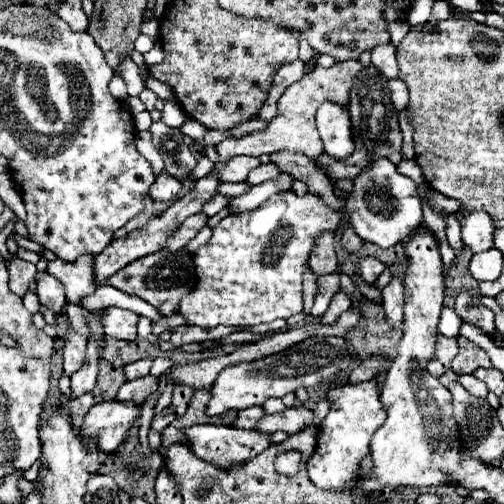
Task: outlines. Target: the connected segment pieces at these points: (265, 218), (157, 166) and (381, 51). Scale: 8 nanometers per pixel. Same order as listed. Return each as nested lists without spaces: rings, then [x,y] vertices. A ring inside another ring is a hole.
[[[292,191],[278,193],[264,201],[254,211],[242,215],[228,215],[212,229],[212,239],[200,247],[194,255],[196,265],[196,287],[190,295],[180,301],[180,315],[186,317],[188,325],[212,329],[216,325],[260,325],[276,319],[288,319],[302,313],[302,269],[308,261],[314,237],[320,231],[338,231],[342,215],[330,209],[314,195],[296,197]]]
[[[140,131],[140,133],[136,135],[136,147],[138,147],[138,151],[150,161],[154,175],[160,175],[160,171],[164,169],[164,161],[162,161],[162,157],[160,157],[158,149],[156,149],[154,143],[152,143],[150,131]]]
[[[382,45],[372,51],[372,65],[376,69],[382,69],[382,75],[388,79],[396,79],[398,65],[396,65],[396,49],[392,45]]]

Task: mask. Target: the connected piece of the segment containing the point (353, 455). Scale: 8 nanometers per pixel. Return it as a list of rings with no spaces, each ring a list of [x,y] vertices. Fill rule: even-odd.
[[[364,381],[364,383],[348,383],[328,391],[328,399],[332,401],[330,413],[320,423],[320,441],[312,457],[308,459],[308,475],[312,483],[320,489],[340,489],[344,487],[358,471],[360,461],[370,451],[370,439],[386,421],[384,407],[380,403],[378,383]]]

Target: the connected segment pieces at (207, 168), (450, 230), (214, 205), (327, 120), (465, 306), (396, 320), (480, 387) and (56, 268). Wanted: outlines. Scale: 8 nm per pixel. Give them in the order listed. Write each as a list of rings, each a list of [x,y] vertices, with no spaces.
[[[198,151],[198,165],[194,171],[194,179],[200,179],[204,175],[208,175],[212,171],[212,161],[208,159],[208,155],[204,151]]]
[[[444,215],[444,221],[446,221],[446,237],[448,237],[448,243],[458,249],[460,247],[460,223],[454,215]]]
[[[217,195],[213,197],[210,201],[206,202],[202,208],[203,213],[206,213],[209,217],[214,216],[220,210],[225,208],[228,204],[228,197],[223,197],[222,195]]]
[[[326,103],[316,113],[316,129],[322,139],[323,150],[336,159],[346,159],[354,151],[350,133],[350,117],[346,109]]]
[[[460,293],[456,297],[456,303],[454,303],[454,311],[456,315],[464,321],[464,323],[470,323],[474,327],[478,327],[480,331],[484,331],[486,335],[492,335],[496,331],[494,327],[494,313],[486,307],[480,305],[480,301],[468,293]]]
[[[394,277],[384,289],[384,309],[386,309],[386,319],[394,329],[400,329],[402,325],[402,305],[404,305],[404,287],[402,283]]]
[[[460,375],[458,377],[458,383],[470,393],[470,395],[476,395],[476,397],[486,397],[488,395],[488,387],[478,381],[474,375]]]
[[[80,257],[76,263],[68,263],[64,259],[54,259],[48,263],[48,273],[62,281],[66,289],[66,299],[74,305],[82,305],[82,297],[94,293],[98,289],[96,273],[94,273],[94,257]]]

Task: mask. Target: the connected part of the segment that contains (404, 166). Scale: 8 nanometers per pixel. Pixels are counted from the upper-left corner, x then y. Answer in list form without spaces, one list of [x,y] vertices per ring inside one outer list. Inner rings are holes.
[[[410,159],[410,161],[400,161],[400,163],[398,163],[398,171],[400,171],[402,175],[410,177],[416,185],[422,185],[422,183],[424,183],[424,175],[422,175],[422,171],[418,169],[418,163],[416,163],[414,159]]]

